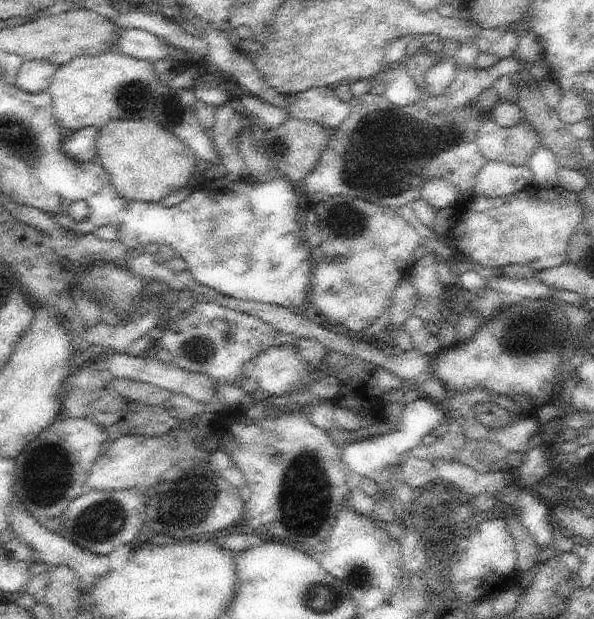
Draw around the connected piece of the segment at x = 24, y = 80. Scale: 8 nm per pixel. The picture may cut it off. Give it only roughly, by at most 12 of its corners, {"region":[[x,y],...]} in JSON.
{"region":[[25,60],[16,85],[32,94],[47,91],[58,66]]}

